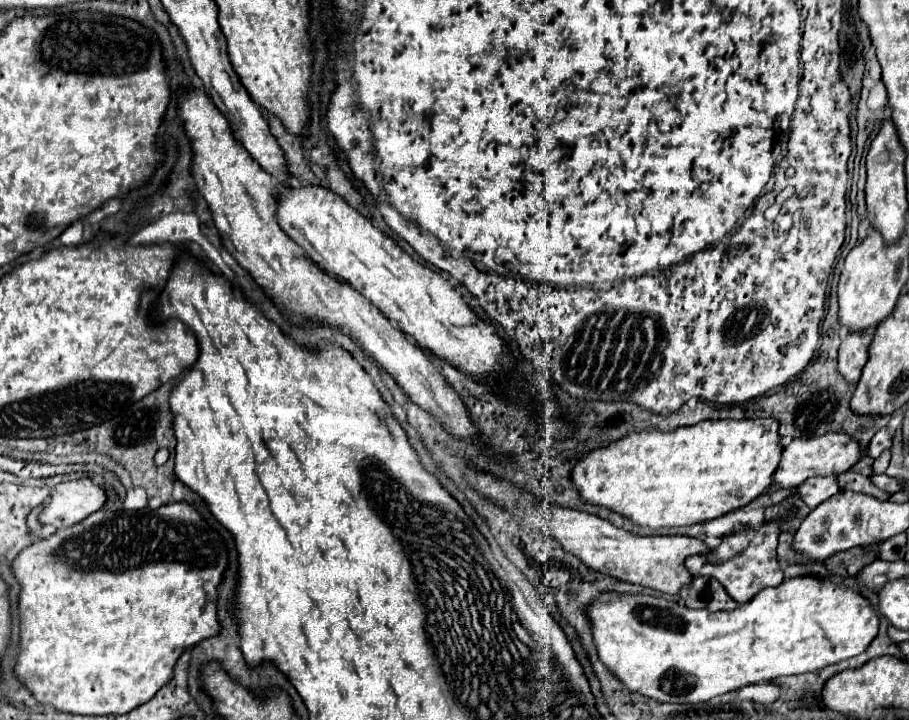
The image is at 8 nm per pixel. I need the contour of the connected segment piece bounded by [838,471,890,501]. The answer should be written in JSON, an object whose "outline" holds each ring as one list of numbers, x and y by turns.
{"outline":[[846,471,842,475,838,475,838,485,840,489,848,489,848,491,858,491,858,493,866,493,866,495,872,495,880,501,886,501,890,499,890,493,886,491,880,491,868,475,862,475,862,473,854,473,854,471]]}

